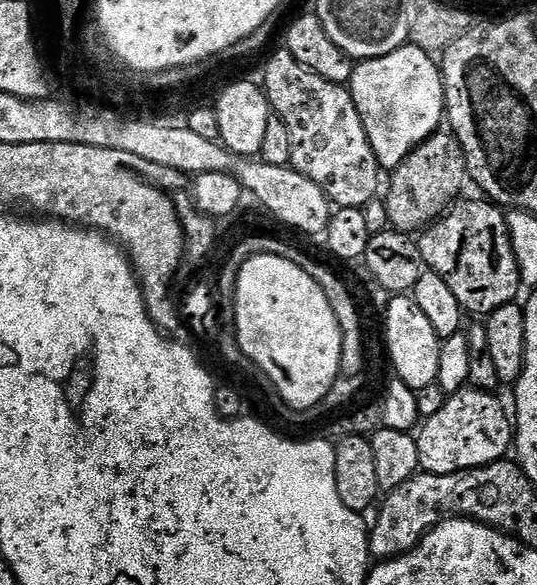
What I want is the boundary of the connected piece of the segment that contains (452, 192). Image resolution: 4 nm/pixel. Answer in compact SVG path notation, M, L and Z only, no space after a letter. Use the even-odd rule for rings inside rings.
M436 132L426 141L416 146L414 151L392 171L390 175L389 190L383 201L386 206L388 225L399 233L413 234L431 222L436 221L455 199L464 182L467 182L467 163L464 160L464 152L456 141L454 135L447 132Z

